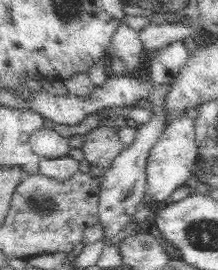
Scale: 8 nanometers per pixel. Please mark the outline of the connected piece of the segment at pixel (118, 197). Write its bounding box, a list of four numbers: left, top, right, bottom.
[98,106,166,243]

